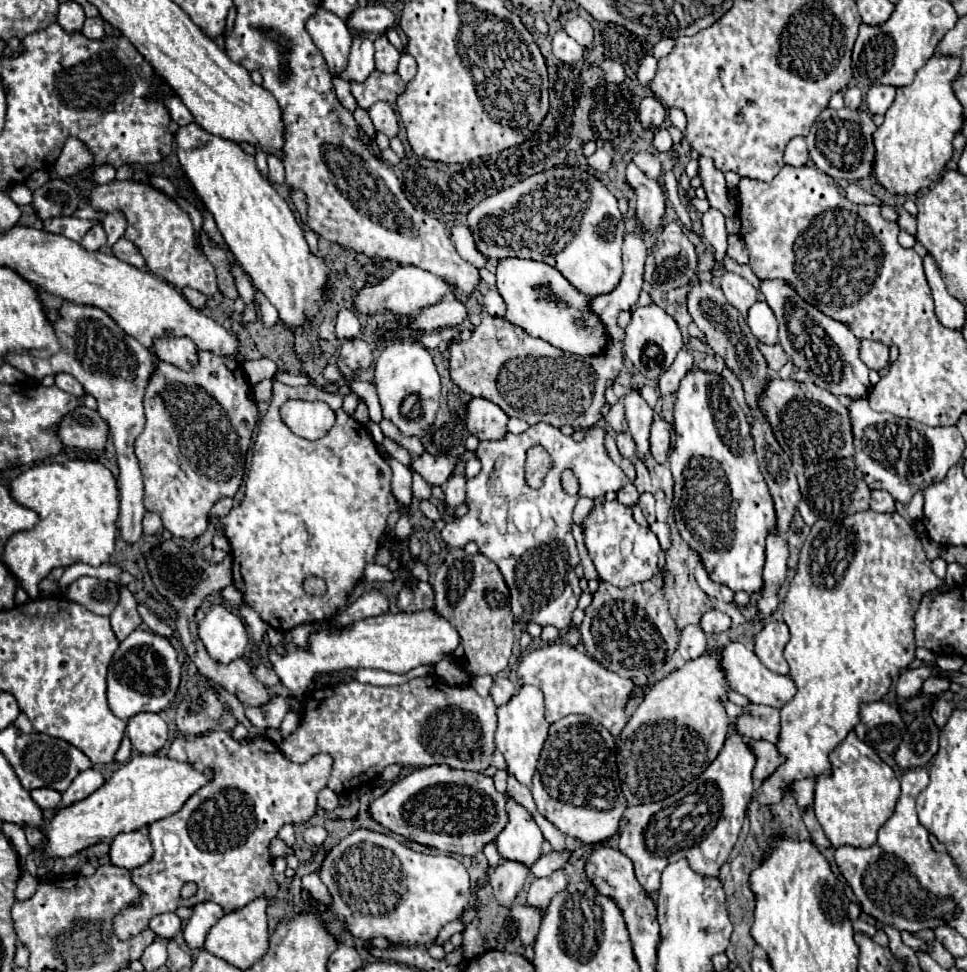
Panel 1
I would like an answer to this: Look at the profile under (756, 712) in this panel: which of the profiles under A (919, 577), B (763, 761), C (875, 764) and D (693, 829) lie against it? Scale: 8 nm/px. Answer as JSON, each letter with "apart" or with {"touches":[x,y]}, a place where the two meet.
{"A":{"touches":[779,727]},"B":{"touches":[762,739]},"C":"apart","D":{"touches":[739,733]}}

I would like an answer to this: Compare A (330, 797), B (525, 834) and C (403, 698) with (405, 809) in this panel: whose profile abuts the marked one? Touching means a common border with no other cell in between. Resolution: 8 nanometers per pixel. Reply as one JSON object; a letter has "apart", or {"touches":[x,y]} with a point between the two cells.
{"A":"apart","B":{"touches":[507,820]},"C":{"touches":[450,767]}}

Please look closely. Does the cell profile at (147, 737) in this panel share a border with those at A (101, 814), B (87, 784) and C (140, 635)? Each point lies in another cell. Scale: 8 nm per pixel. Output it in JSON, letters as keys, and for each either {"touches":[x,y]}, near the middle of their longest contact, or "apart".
{"A":{"touches":[148,754]},"B":"apart","C":{"touches":[144,711]}}

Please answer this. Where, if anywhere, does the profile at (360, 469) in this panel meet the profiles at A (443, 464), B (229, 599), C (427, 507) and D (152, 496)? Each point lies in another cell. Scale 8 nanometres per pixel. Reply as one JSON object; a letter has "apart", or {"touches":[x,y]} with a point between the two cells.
{"A":"apart","B":{"touches":[239,591]},"C":"apart","D":{"touches":[255,430]}}

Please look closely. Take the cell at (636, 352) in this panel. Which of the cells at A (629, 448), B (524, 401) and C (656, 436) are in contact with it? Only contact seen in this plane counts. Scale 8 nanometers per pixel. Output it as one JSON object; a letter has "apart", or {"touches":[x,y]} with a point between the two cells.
{"A":"apart","B":{"touches":[622,346]},"C":"apart"}

